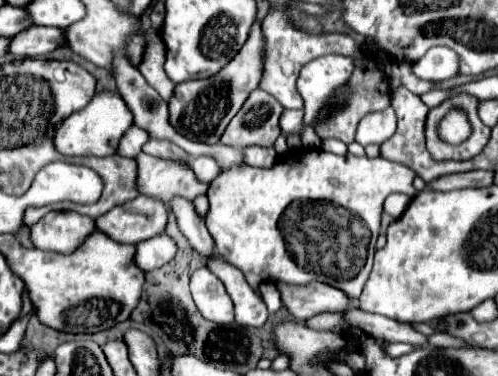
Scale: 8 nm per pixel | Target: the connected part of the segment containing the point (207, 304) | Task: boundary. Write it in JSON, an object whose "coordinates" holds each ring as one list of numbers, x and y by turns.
{"coordinates":[[203,266,191,274,191,296,207,320,217,324,235,322,233,300,223,282,209,268]]}

